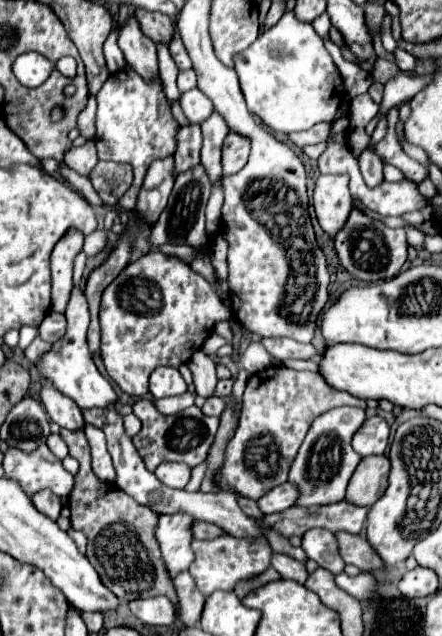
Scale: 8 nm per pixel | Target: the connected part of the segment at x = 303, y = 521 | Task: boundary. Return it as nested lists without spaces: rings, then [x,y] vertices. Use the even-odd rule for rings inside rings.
[[[338,501],[330,505],[316,505],[316,507],[300,507],[294,505],[292,509],[286,509],[284,513],[274,513],[264,517],[266,527],[274,527],[284,537],[290,535],[302,535],[304,529],[322,527],[332,533],[336,531],[348,531],[348,533],[360,533],[364,521],[366,521],[366,507],[352,505],[350,501]]]

